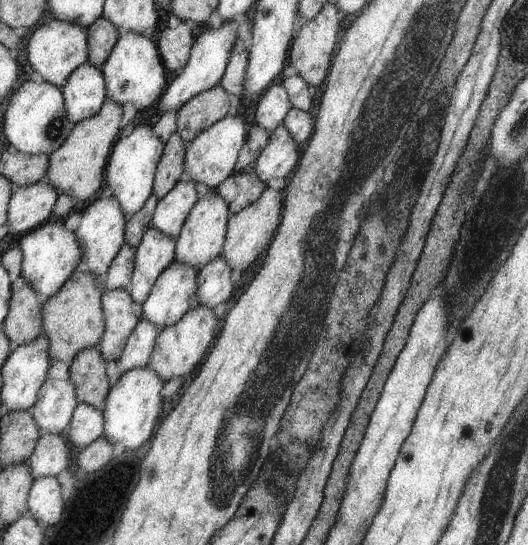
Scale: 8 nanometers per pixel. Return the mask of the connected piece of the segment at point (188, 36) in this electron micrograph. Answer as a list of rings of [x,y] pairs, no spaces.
[[[182,21],[176,28],[166,27],[157,40],[163,63],[170,72],[180,72],[189,59],[195,43],[193,25]]]

